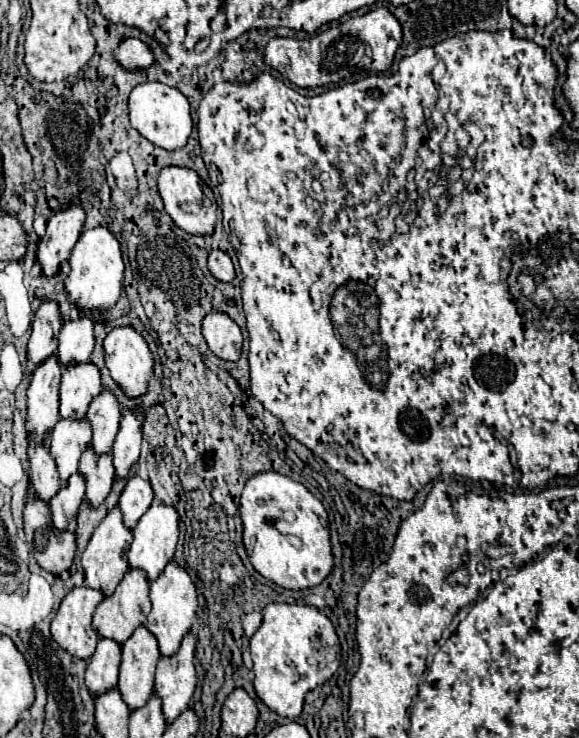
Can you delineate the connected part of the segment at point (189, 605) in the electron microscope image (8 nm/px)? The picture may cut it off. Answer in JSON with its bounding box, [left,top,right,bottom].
[146,560,198,656]

